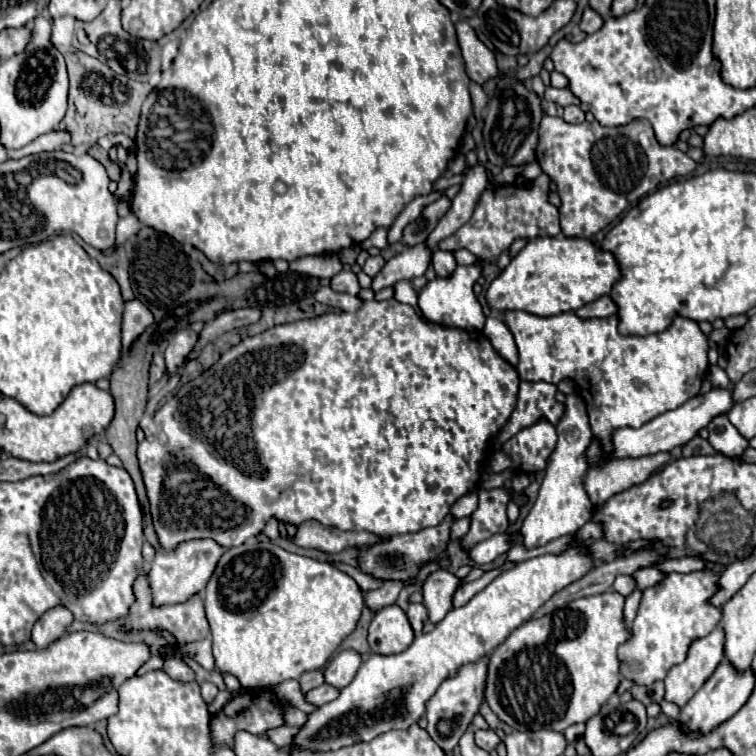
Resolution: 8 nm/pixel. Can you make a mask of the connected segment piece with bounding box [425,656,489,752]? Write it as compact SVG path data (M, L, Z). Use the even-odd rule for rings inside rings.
M487 656L481 658L475 664L463 666L455 678L445 680L439 690L427 700L425 704L425 718L427 718L427 734L445 750L451 752L459 736L465 732L467 724L473 720L473 716L479 712L479 704L483 702L483 676L487 676Z

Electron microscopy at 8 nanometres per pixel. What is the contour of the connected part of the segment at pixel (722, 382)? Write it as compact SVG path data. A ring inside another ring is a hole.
M711 366L711 368L709 368L707 380L711 382L711 386L713 386L713 388L729 388L729 386L731 386L731 382L729 382L729 378L727 378L725 370L723 370L723 368L719 368L719 366Z

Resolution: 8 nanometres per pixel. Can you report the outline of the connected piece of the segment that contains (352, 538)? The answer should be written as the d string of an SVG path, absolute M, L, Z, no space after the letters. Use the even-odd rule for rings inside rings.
M307 520L299 524L295 536L287 536L291 542L303 548L317 548L323 552L341 552L343 548L357 548L365 544L375 544L377 536L365 530L343 532L333 526L323 526L317 520Z

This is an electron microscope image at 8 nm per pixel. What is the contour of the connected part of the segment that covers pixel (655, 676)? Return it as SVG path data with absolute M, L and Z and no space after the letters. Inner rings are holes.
M707 570L689 574L667 574L655 588L643 590L643 598L633 624L629 626L629 640L617 650L621 660L619 672L633 684L649 686L663 680L667 672L687 658L693 640L707 636L719 624L719 608L707 604L711 592L717 588L719 576Z

